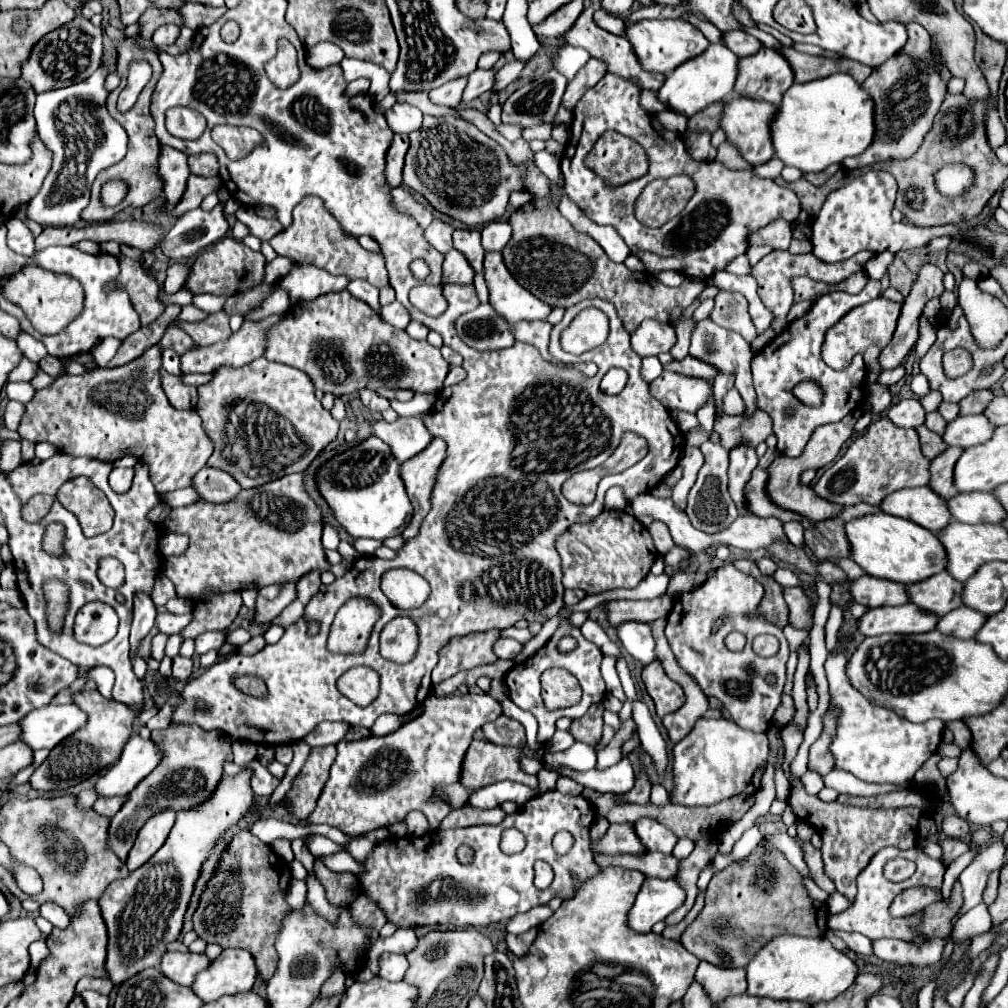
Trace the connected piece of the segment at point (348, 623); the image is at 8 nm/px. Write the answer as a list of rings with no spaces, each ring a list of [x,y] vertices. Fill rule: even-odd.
[[[362,597],[348,600],[335,615],[327,638],[327,650],[333,654],[361,654],[367,648],[379,614],[375,602]]]

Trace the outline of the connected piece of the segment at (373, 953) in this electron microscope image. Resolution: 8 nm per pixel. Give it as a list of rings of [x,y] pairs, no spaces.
[[[397,928],[397,932],[389,938],[377,938],[371,946],[371,950],[367,950],[365,960],[367,960],[367,968],[373,972],[373,976],[377,974],[377,964],[379,964],[379,956],[385,952],[399,952],[399,954],[407,954],[415,948],[417,936],[411,928]]]

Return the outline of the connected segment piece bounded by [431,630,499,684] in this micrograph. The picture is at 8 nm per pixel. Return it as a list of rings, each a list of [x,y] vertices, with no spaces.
[[[489,630],[483,634],[471,634],[467,638],[457,638],[443,650],[439,664],[433,670],[433,684],[439,684],[461,670],[471,670],[481,664],[493,664],[497,658],[491,650],[491,644],[499,638],[499,630]]]

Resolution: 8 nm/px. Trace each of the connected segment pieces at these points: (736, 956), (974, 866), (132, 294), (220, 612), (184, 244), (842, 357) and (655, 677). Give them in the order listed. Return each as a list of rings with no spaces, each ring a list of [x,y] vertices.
[[[753,852],[743,864],[729,866],[723,872],[717,872],[705,892],[705,908],[697,916],[697,920],[685,930],[681,944],[695,954],[697,958],[721,966],[721,968],[743,968],[753,956],[775,936],[795,934],[795,936],[825,936],[827,932],[827,906],[809,898],[801,884],[801,874],[793,868],[781,854],[761,856]]]
[[[1003,840],[994,841],[990,845],[991,847],[981,850],[959,876],[959,882],[963,886],[963,906],[959,910],[959,916],[981,902],[981,894],[985,890],[989,874],[1005,864],[1006,848]]]
[[[119,256],[119,262],[121,262],[121,272],[113,282],[107,284],[105,290],[121,286],[129,294],[129,300],[135,306],[135,310],[139,312],[143,326],[153,324],[165,312],[165,304],[159,300],[157,280],[149,278],[141,268],[141,264],[133,258]]]
[[[239,592],[217,594],[193,610],[193,620],[181,630],[183,638],[197,638],[207,630],[227,630],[241,608]]]
[[[195,208],[175,220],[173,228],[161,242],[161,250],[173,260],[195,258],[203,248],[223,238],[227,230],[229,224],[223,216],[223,208],[215,208],[211,212]]]
[[[883,296],[871,300],[871,302],[863,304],[863,306],[857,306],[851,312],[847,312],[825,334],[825,342],[823,342],[823,348],[821,348],[823,362],[833,370],[843,370],[843,368],[847,368],[851,364],[851,358],[855,354],[863,354],[868,370],[877,370],[877,373],[880,373],[882,370],[879,362],[877,362],[877,356],[883,350],[883,346],[887,346],[891,342],[899,314],[901,314],[901,304],[891,302],[891,300],[883,298]]]
[[[659,664],[645,666],[645,670],[642,671],[642,679],[649,696],[653,698],[653,702],[657,706],[657,714],[661,718],[679,710],[685,704],[683,688],[677,682],[673,682]]]

